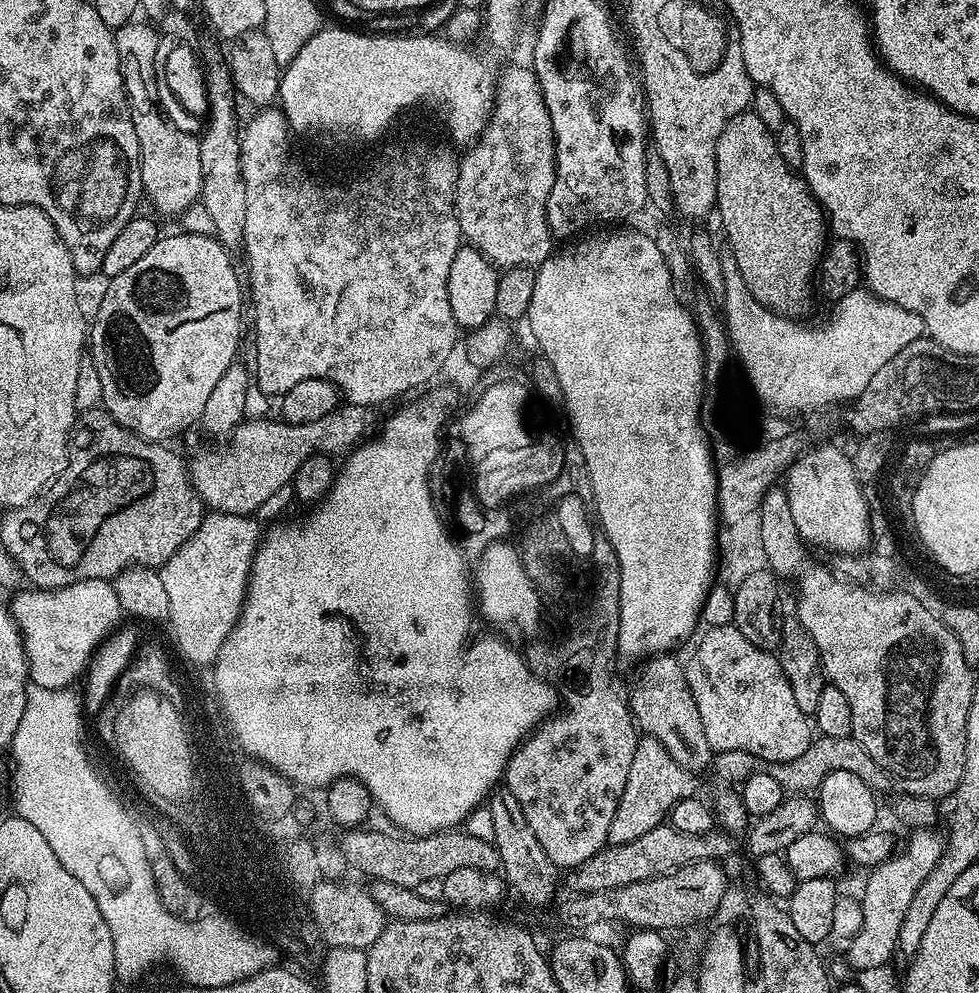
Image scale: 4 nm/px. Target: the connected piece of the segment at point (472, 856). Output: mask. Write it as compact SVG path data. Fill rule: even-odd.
M347 829L338 842L338 850L348 865L370 876L373 881L415 889L427 879L444 879L454 870L470 868L496 872L500 868L499 849L491 841L476 838L464 830L445 830L419 837L396 837L372 831L376 830Z

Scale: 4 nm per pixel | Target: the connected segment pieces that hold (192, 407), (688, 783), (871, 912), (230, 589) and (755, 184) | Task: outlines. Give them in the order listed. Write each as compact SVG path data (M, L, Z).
M183 230L177 231L177 236L168 236L168 234L161 235L160 239L154 242L154 246L150 246L150 250L146 250L146 254L138 262L134 262L134 266L128 267L127 270L122 270L122 274L111 277L107 281L108 289L104 292L104 297L100 300L100 305L96 308L96 321L91 321L90 324L90 359L92 365L98 370L98 378L102 378L102 394L104 395L103 407L113 416L116 421L122 425L123 428L128 428L131 432L136 433L136 435L141 436L143 440L154 440L157 442L168 442L171 441L171 436L176 436L179 432L184 432L187 430L191 424L195 425L199 421L200 416L206 410L206 401L210 399L210 394L214 391L214 386L217 384L219 379L222 378L222 374L230 368L234 363L237 363L238 356L236 356L236 351L240 348L240 284L242 288L242 280L236 277L236 268L232 265L233 258L230 252L224 247L223 244L216 238L210 236L199 236L198 234L190 234Z
M650 735L637 739L634 762L630 762L630 774L626 777L626 790L618 802L616 817L608 835L612 844L624 844L641 838L647 831L663 825L669 819L669 812L682 799L695 797L697 777L683 769L670 756L666 746Z
M939 827L912 830L907 833L908 841L904 848L897 847L886 862L867 873L868 881L864 884L864 901L860 904L860 933L852 940L852 949L848 960L856 970L882 968L888 959L898 952L898 930L902 930L902 918L914 898L918 886L926 882L930 870L938 866L946 843L945 833Z
M209 511L205 513L198 530L179 547L166 563L162 564L159 573L168 597L169 613L167 619L173 624L174 638L182 656L189 656L203 666L215 663L230 630L236 625L237 618L244 605L248 589L249 570L257 546L263 537L263 527L254 516L226 514Z
M751 110L740 112L734 118L730 118L730 122L726 122L726 126L716 143L716 173L718 174L718 190L716 191L714 208L717 213L720 211L720 224L724 227L725 234L728 235L726 244L727 247L732 249L734 262L742 274L742 282L746 282L750 294L763 308L769 308L771 312L778 312L781 316L799 317L799 312L803 310L804 303L811 298L812 292L814 296L814 277L817 275L820 257L826 247L826 239L824 240L824 232L826 236L826 213L824 209L812 196L812 191L803 179L793 169L789 168L787 162L778 154L774 132L768 129L762 119L756 117Z

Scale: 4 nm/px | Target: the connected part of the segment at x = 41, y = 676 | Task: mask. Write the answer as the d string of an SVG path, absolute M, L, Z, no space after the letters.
M87 580L74 582L65 588L37 588L32 592L20 590L10 603L10 611L24 636L24 653L28 659L28 678L32 684L42 686L46 690L68 690L73 687L76 679L79 681L96 652L96 648L121 623L122 611L116 597L113 585L106 580Z

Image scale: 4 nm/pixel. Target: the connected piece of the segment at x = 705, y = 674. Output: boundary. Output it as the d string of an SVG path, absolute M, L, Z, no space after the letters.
M733 623L708 628L705 633L700 645L693 650L692 657L686 660L684 672L690 693L698 706L702 726L705 727L706 741L713 753L746 750L770 762L790 762L792 758L798 758L798 754L806 754L814 739L814 728L809 717L798 710L794 694L790 690L790 682L786 682L786 674L782 674L779 659L773 653L754 646L754 642L745 638L742 630L738 630Z

